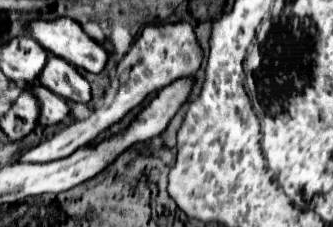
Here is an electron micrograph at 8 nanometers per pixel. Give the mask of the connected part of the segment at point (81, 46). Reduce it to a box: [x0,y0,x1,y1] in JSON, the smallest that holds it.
[30,18,106,72]

